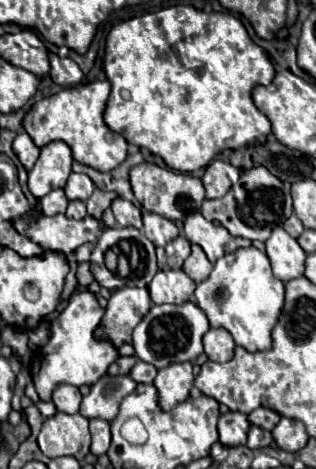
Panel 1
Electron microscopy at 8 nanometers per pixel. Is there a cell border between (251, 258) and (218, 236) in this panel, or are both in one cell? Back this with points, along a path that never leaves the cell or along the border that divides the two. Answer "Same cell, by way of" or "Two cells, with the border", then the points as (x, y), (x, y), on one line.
Two cells, with the border (214, 263), (218, 261), (218, 259), (224, 257), (224, 255), (227, 255), (228, 253), (234, 253), (234, 251), (237, 251), (238, 249), (253, 246)

